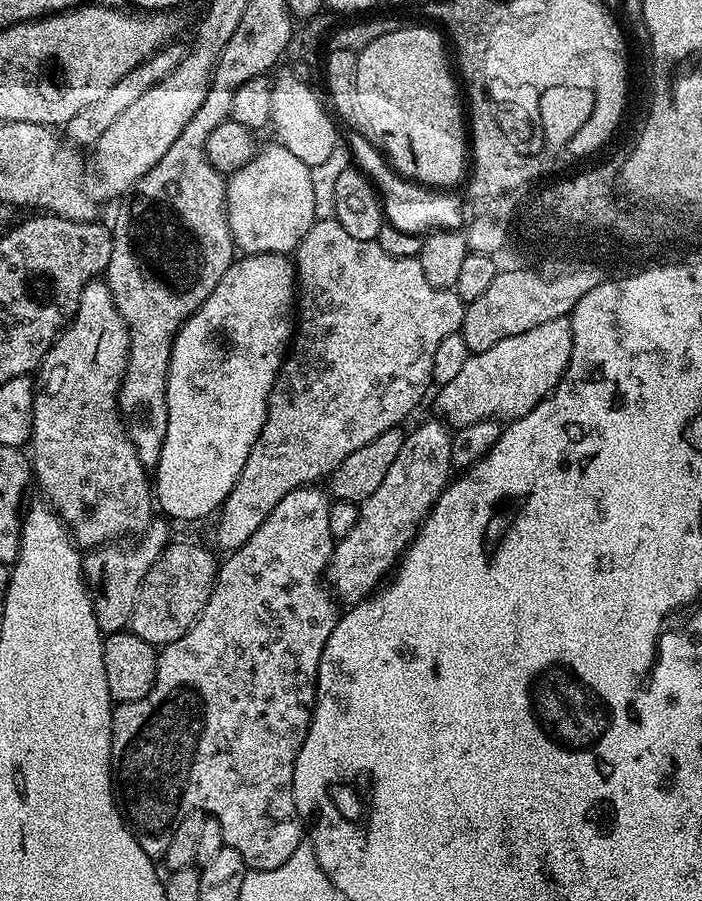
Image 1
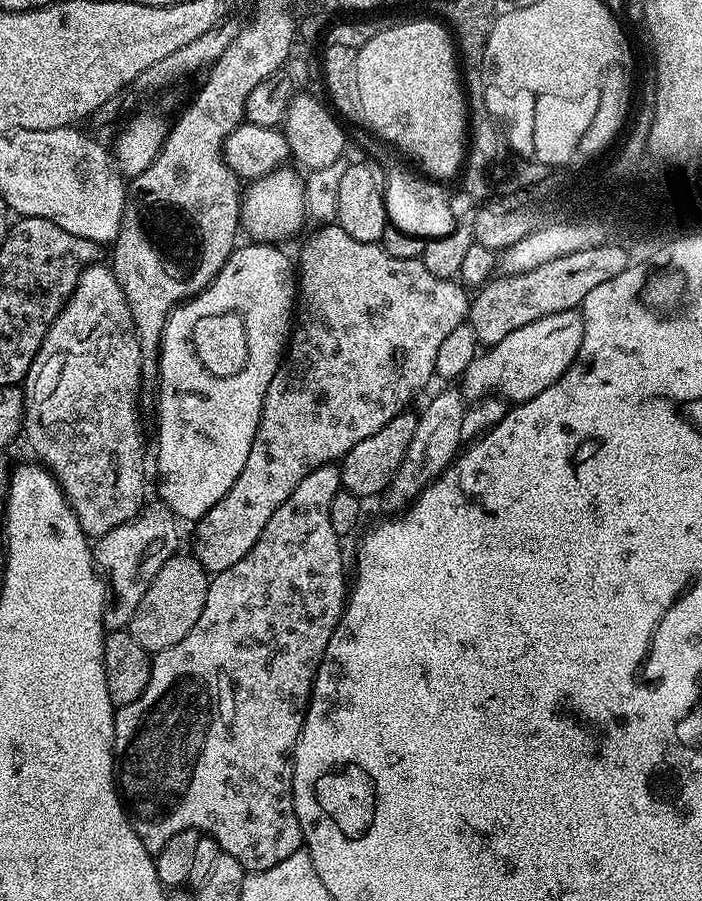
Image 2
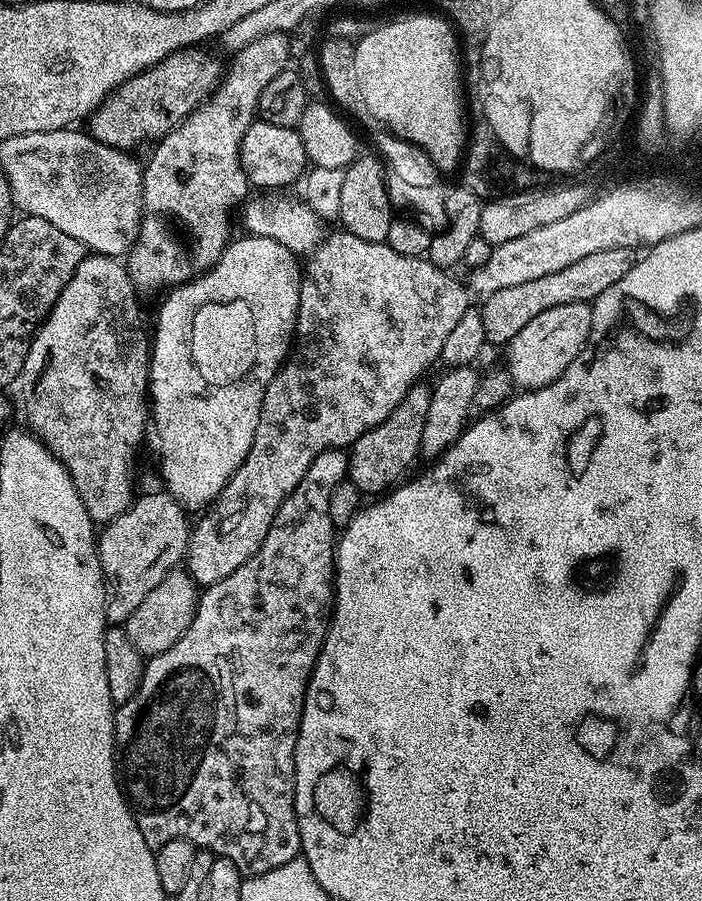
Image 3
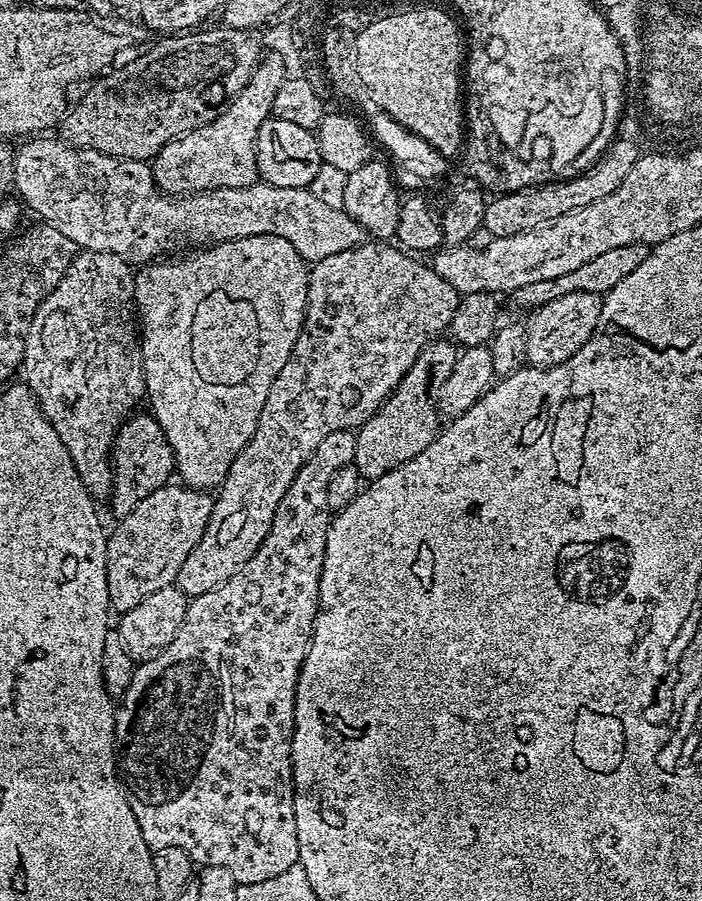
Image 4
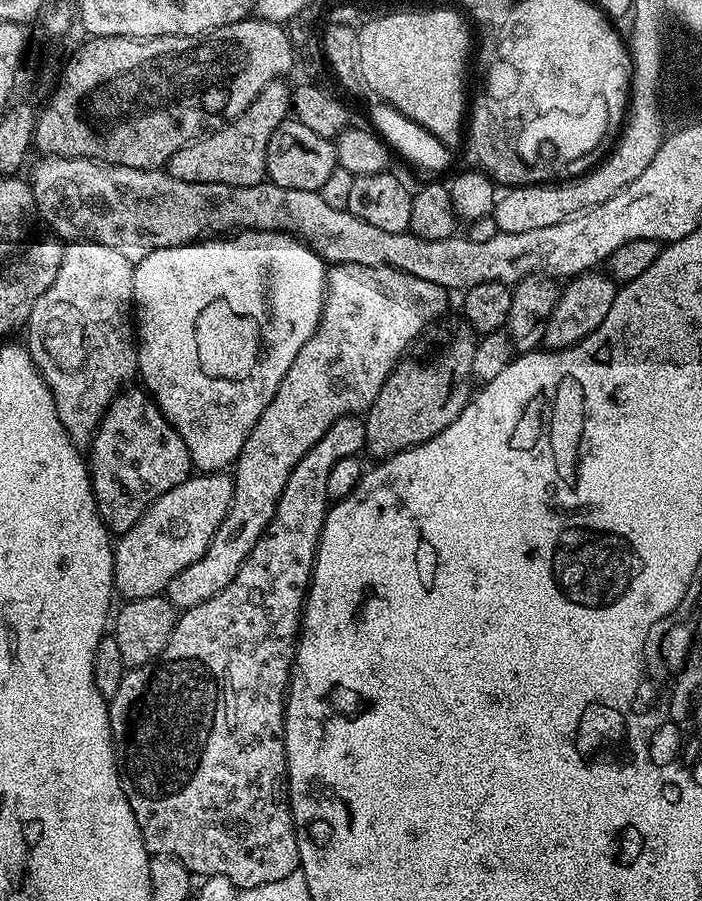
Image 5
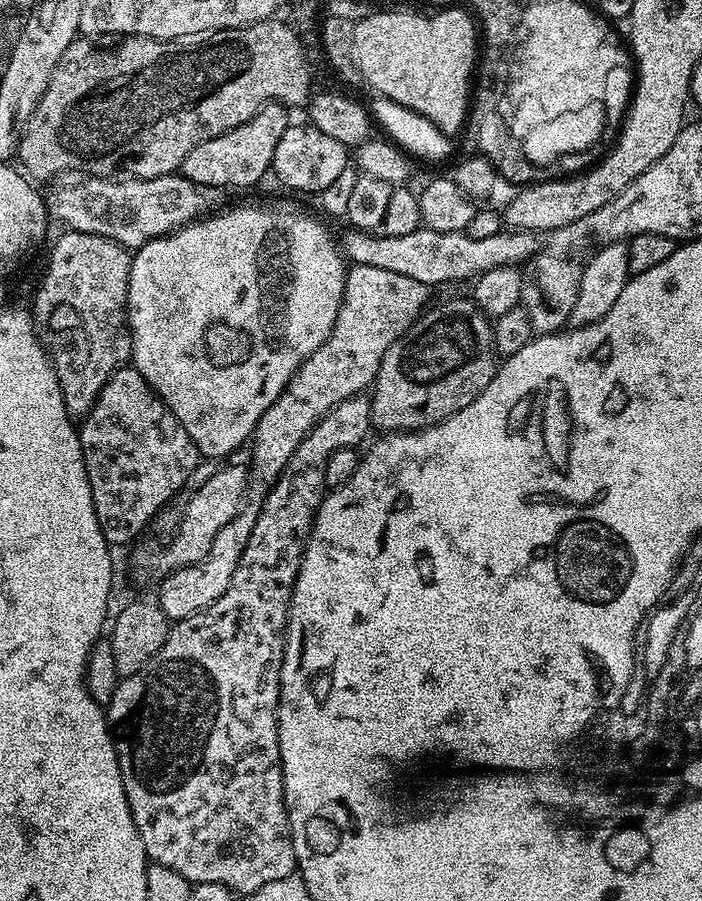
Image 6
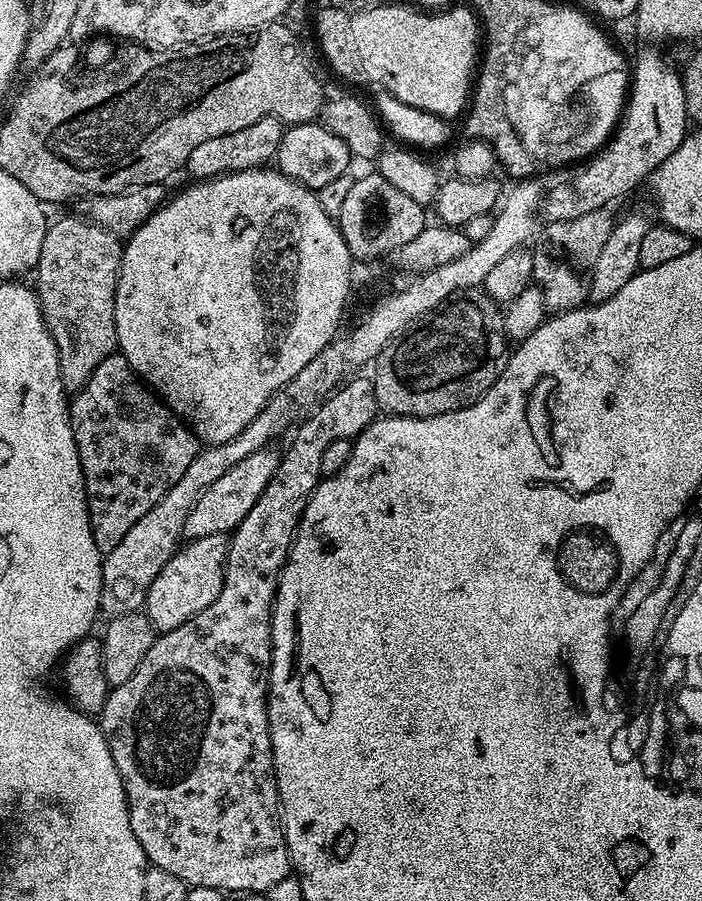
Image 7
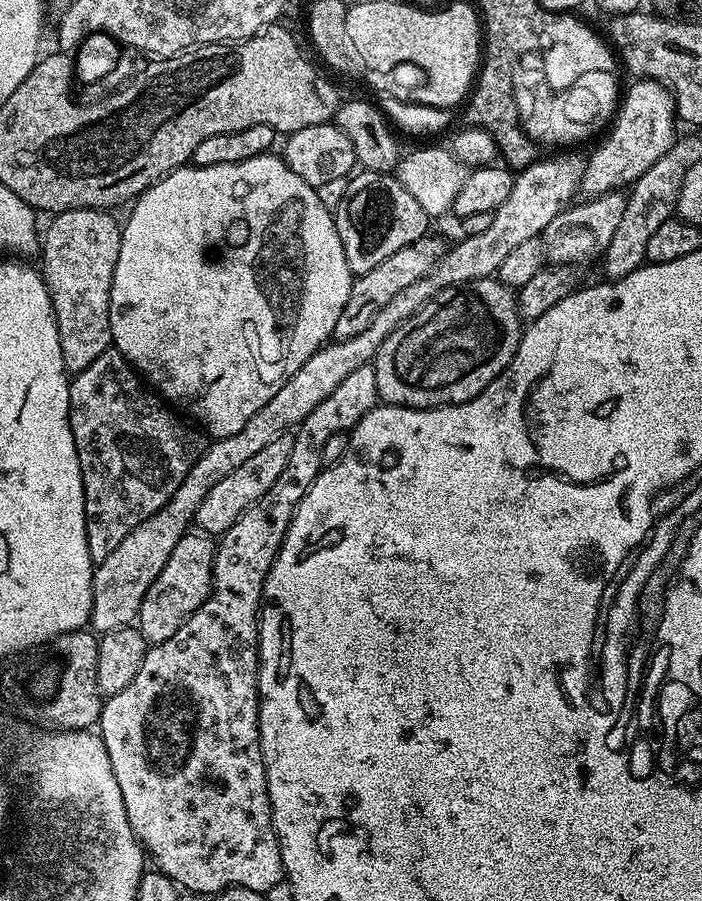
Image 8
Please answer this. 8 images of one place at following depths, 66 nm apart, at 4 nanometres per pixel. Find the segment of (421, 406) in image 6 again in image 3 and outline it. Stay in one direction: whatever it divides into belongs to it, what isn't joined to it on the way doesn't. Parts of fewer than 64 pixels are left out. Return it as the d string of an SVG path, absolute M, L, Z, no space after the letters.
M416 383L381 424L366 430L366 434L350 445L347 479L358 486L361 494L380 494L391 489L403 477L400 475L415 462L416 455L421 455L422 432L430 409L431 394L432 388L428 384Z

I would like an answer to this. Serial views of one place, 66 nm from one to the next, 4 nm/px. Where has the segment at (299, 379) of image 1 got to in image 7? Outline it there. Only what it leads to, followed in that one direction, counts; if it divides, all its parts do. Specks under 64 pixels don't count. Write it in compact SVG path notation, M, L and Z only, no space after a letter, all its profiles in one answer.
M225 534L192 540L177 548L170 562L162 566L158 578L150 582L143 607L157 633L163 634L190 622L190 618L202 614L202 610L206 610L206 606L210 606L210 602L222 594L224 566L228 562L228 541L229 537Z

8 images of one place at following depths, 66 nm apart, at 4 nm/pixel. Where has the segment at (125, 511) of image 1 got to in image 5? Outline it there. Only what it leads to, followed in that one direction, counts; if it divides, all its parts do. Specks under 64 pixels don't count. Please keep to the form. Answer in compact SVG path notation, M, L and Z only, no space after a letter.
M93 240L69 243L64 249L62 266L58 266L58 278L54 278L54 282L50 282L50 290L46 290L46 294L42 294L42 298L38 298L38 302L34 302L34 310L26 325L26 333L28 332L26 347L30 358L36 364L46 386L52 392L56 413L62 426L68 432L70 439L80 446L87 445L91 441L96 427L100 425L100 420L103 418L105 410L110 406L112 399L116 397L116 393L121 391L131 381L128 379L131 376L135 377L138 372L138 336L134 331L134 305L132 303L132 295L134 294L133 267L133 261L128 260L126 254L122 254L114 246L102 246Z

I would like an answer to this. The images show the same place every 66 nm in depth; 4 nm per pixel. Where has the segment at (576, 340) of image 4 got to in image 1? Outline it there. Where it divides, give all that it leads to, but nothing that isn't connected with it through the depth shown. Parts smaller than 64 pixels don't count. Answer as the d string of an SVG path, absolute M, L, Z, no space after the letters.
M567 316L542 322L534 330L502 338L490 350L473 352L462 371L451 382L439 385L436 408L449 425L457 429L495 418L511 422L526 415L560 383L572 353L572 321Z

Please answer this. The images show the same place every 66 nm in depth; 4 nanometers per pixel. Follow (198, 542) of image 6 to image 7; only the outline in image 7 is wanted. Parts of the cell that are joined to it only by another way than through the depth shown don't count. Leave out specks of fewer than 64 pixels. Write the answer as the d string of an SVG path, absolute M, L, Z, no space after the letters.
M265 450L250 454L250 458L242 458L238 466L232 467L230 474L222 474L214 486L210 486L198 498L196 505L190 510L190 518L186 518L184 527L185 537L197 540L203 536L213 536L214 534L231 533L250 514L250 506L258 502L262 490L274 478L274 474L280 465L281 453L279 451Z

